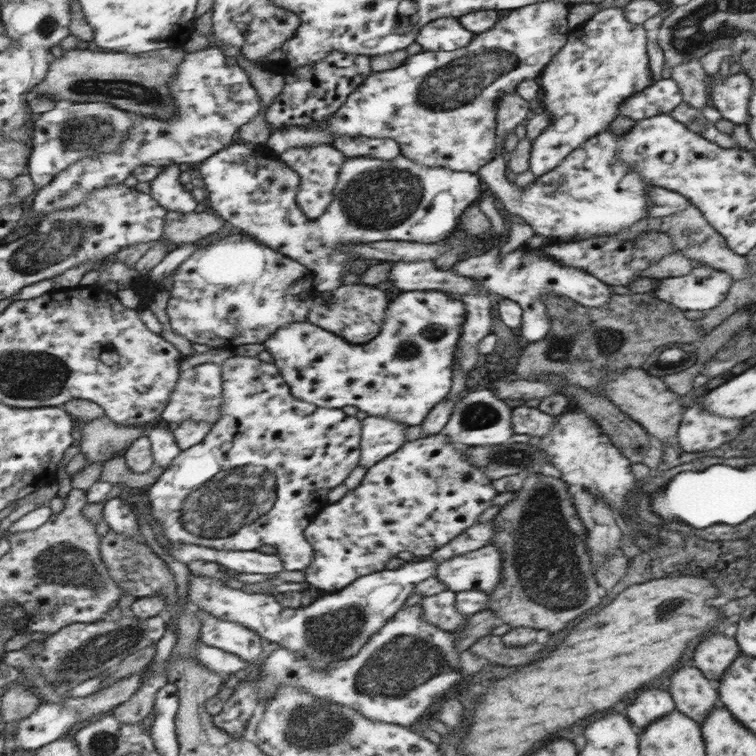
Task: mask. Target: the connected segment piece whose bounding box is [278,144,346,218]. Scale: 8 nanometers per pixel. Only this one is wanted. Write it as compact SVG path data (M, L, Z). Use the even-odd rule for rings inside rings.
M328 144L300 146L278 154L284 164L296 171L302 180L297 200L299 206L307 212L308 218L318 218L326 212L328 205L335 200L335 186L338 184L339 173L346 160L343 151Z

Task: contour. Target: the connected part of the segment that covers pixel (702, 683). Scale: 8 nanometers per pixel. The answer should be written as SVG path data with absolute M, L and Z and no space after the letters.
M698 668L676 670L676 674L670 678L670 694L676 708L682 710L682 714L688 714L688 718L696 718L700 724L718 702L718 690L700 674Z

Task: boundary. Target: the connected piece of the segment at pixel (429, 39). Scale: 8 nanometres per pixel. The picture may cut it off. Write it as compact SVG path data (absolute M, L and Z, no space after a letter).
M446 17L424 25L418 34L418 44L424 51L450 52L468 46L474 33L466 30L457 18Z

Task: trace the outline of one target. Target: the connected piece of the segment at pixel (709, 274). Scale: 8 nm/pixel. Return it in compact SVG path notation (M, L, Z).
M700 266L692 268L688 275L678 276L678 278L666 278L660 280L660 285L652 294L668 305L672 305L684 311L706 311L716 308L722 300L726 299L727 293L734 280L730 274L718 268Z

